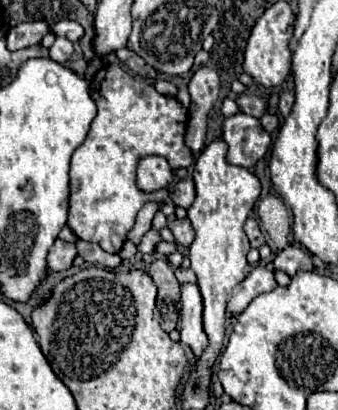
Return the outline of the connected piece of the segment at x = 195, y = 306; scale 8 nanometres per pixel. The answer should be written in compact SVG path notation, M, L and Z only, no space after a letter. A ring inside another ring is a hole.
M181 284L181 342L185 342L187 346L191 346L195 356L201 356L201 352L205 350L207 336L203 332L203 320L201 320L201 312L203 312L203 302L201 302L201 294L197 284Z

